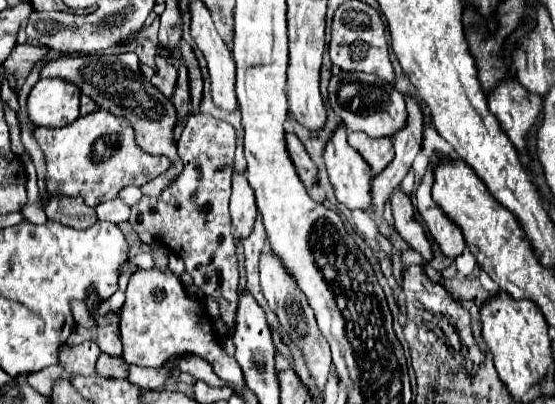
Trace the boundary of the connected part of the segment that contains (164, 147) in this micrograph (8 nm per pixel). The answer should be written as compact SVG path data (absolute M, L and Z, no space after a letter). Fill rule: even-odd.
M126 52L126 54L118 54L118 56L98 56L98 54L58 56L56 60L50 60L42 66L40 78L62 78L66 82L72 82L74 86L78 86L78 90L82 94L92 98L98 108L108 110L114 116L126 118L134 128L136 144L144 152L170 158L170 170L166 170L158 178L146 182L142 186L144 194L156 196L176 174L182 172L184 164L180 162L180 158L176 154L176 144L174 144L174 138L172 138L172 130L174 130L174 124L176 124L176 110L174 110L174 106L168 98L162 98L162 94L156 88L150 88L152 84L140 72L138 56L134 52ZM114 82L122 82L128 88L114 88Z

